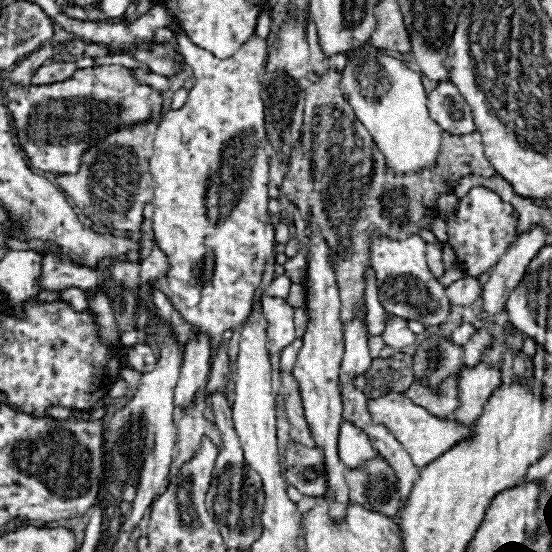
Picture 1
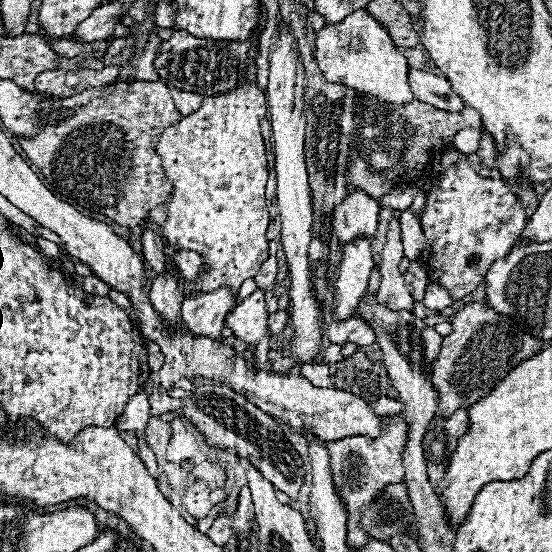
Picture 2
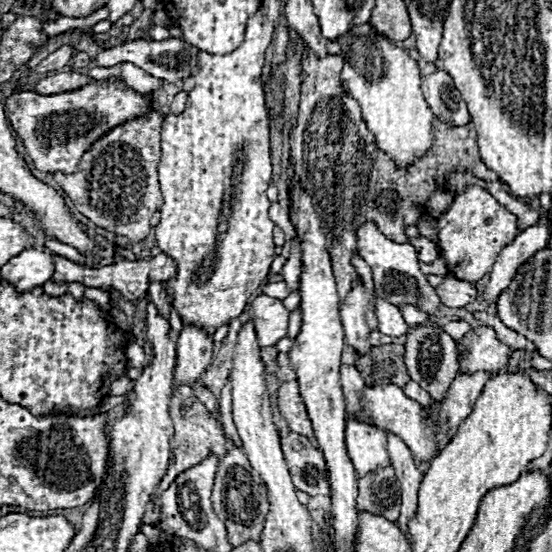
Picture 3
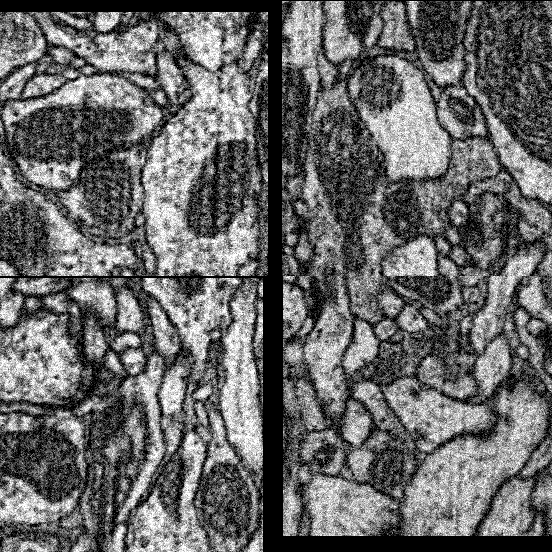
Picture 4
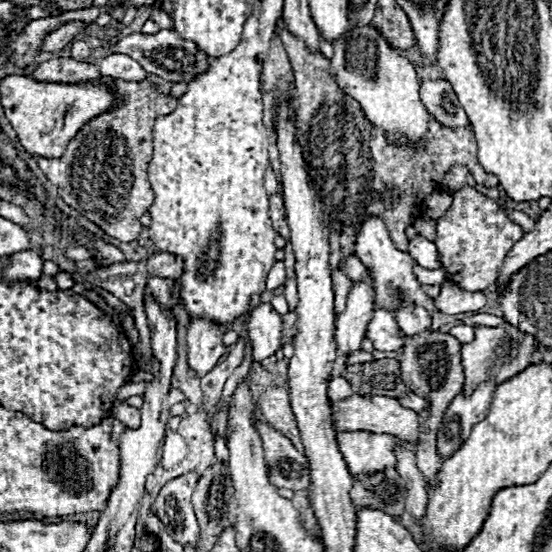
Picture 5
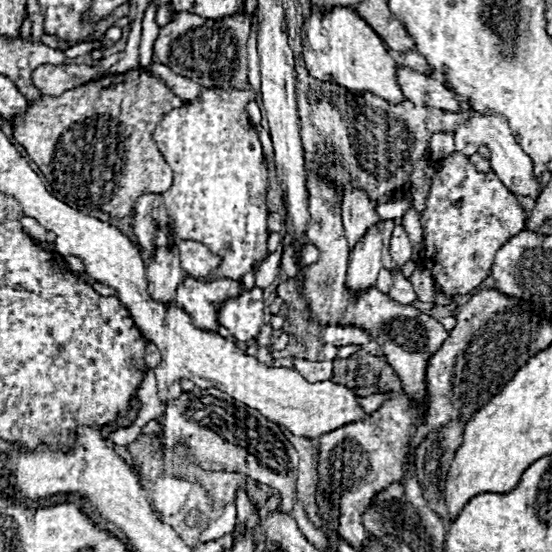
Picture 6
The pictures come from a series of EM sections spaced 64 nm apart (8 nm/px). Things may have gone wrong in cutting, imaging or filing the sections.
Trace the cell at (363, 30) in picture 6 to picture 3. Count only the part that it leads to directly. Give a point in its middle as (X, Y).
(387, 80)

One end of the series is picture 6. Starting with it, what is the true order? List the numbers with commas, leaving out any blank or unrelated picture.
6, 2, 5, 3, 1, 4

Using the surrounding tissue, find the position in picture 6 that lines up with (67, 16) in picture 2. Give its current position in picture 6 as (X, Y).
(63, 8)

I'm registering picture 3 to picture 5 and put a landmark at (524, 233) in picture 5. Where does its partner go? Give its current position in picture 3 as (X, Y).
(521, 228)

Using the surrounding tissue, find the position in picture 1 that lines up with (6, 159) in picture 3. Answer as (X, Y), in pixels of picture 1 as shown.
(2, 153)

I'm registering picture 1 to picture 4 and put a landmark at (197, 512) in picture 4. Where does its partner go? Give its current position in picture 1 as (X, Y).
(210, 511)

